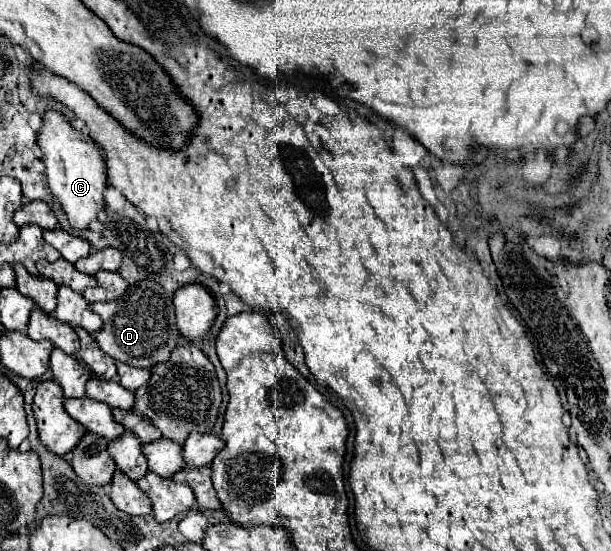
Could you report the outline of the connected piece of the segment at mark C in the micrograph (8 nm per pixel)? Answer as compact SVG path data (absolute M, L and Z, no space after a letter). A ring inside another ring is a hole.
M45 110L41 116L41 128L37 132L37 146L43 152L45 176L51 194L61 202L67 220L75 228L89 228L103 210L103 188L107 186L107 168L101 158L101 150L85 132L71 126L71 122L57 110Z

